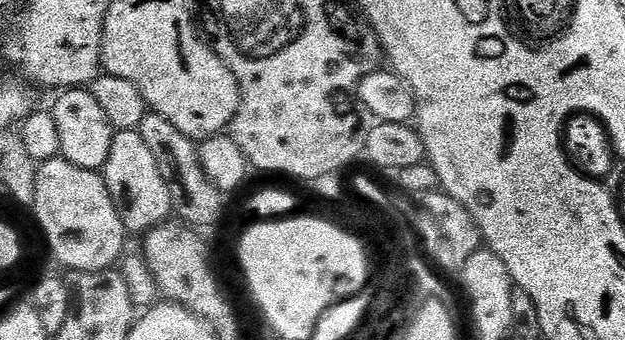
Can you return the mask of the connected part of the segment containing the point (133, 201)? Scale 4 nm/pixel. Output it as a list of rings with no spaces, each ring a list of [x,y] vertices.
[[[122,129],[114,132],[111,155],[107,155],[103,176],[107,191],[111,191],[111,199],[119,211],[119,219],[123,219],[130,234],[144,235],[149,230],[166,224],[174,216],[171,191],[138,130]]]

